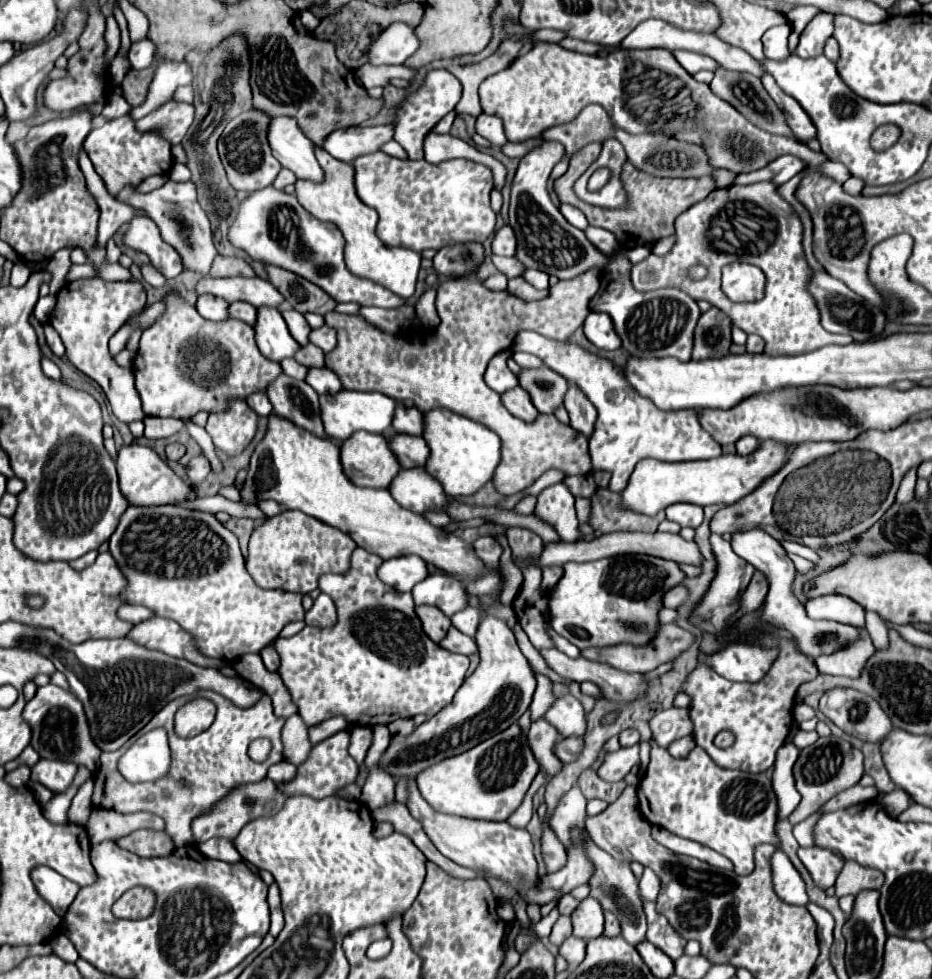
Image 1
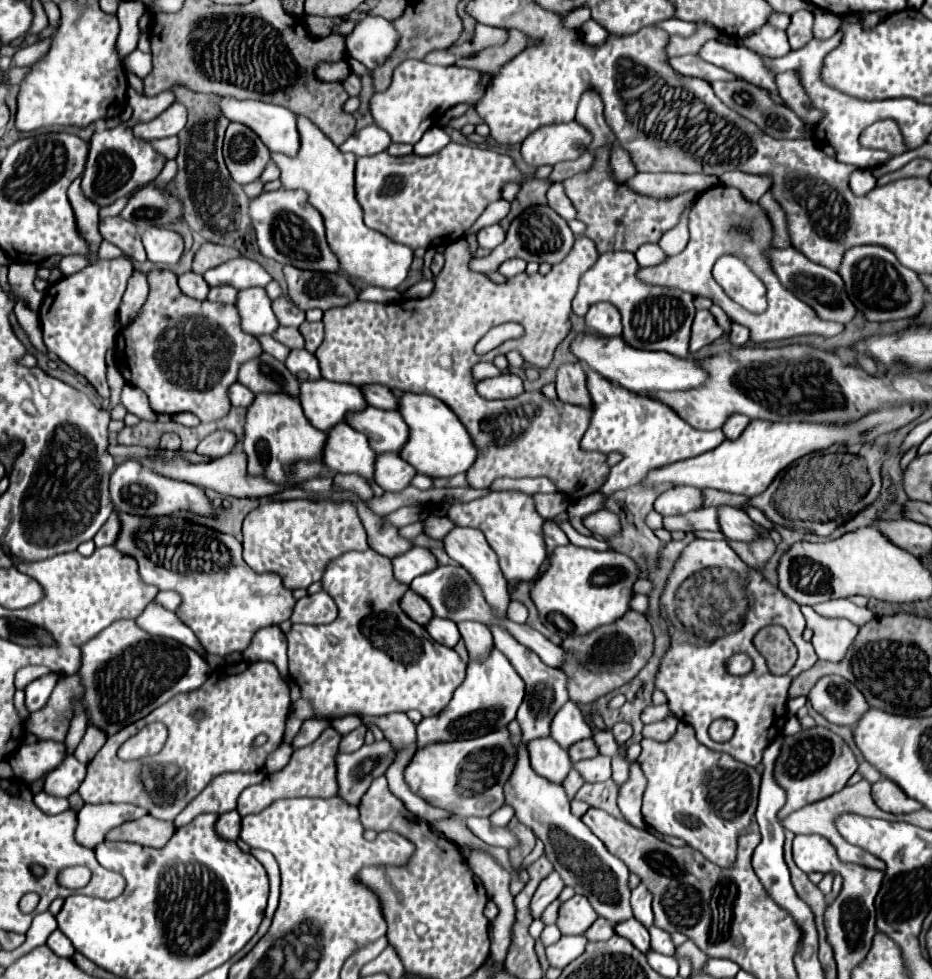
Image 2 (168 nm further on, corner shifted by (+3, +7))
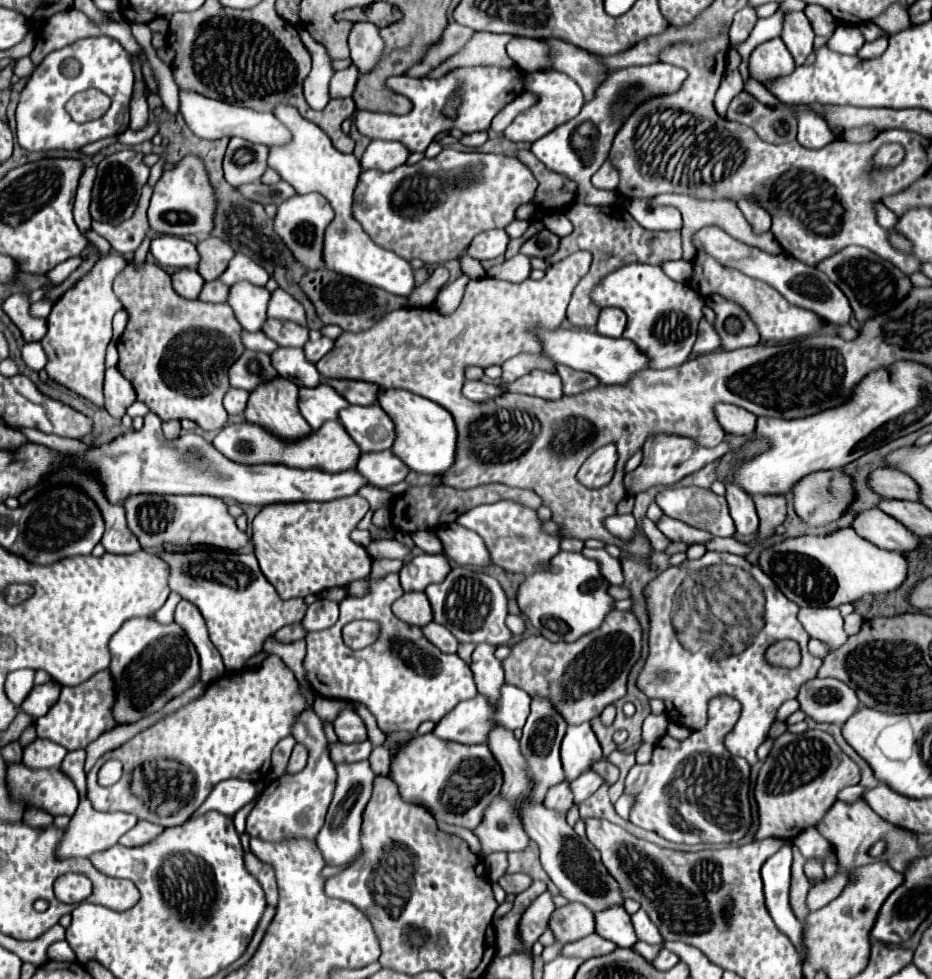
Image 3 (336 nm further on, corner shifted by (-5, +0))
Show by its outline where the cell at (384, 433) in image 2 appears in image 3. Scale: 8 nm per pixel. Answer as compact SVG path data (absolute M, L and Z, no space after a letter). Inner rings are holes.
M352 405L342 411L340 421L364 453L386 451L394 445L394 423L380 405Z

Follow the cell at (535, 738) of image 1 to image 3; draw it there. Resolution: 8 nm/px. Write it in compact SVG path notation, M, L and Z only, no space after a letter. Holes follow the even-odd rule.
M564 779L564 781L558 783L558 785L552 785L552 787L548 789L548 793L546 793L546 799L544 799L546 807L558 809L558 811L562 811L562 813L566 813L566 811L570 809L572 801L574 801L574 799L572 799L572 789L570 789L570 781L568 781L568 779Z

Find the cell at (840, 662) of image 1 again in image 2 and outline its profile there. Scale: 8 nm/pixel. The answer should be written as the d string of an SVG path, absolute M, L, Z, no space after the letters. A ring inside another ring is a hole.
M802 606L802 614L806 618L806 626L814 632L812 644L822 660L842 660L854 636L858 634L858 626L844 618L824 618L814 612L812 606Z

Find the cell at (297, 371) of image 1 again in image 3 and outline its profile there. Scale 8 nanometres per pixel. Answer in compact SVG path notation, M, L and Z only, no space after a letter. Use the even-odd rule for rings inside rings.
M242 331L242 343L246 349L252 349L252 351L264 351L268 355L272 355L272 351L278 349L278 345L268 339L266 335L262 333L248 333L248 331Z

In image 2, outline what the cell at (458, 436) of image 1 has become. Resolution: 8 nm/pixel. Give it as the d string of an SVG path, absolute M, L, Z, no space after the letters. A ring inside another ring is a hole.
M402 394L398 400L398 412L410 428L410 440L402 446L400 456L414 466L418 474L430 478L450 478L454 474L466 472L474 464L476 448L470 434L454 416L454 412L438 398L428 394Z

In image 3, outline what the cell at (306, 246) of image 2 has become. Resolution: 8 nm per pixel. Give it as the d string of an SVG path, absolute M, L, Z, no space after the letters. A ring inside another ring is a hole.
M320 193L294 195L278 205L278 211L274 217L274 231L302 267L316 271L316 269L324 269L324 257L322 257L324 231L326 231L328 223L332 221L332 217L334 217L334 211Z

